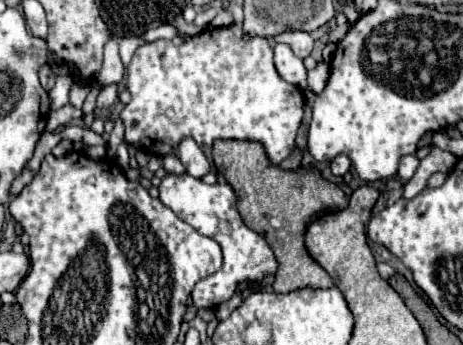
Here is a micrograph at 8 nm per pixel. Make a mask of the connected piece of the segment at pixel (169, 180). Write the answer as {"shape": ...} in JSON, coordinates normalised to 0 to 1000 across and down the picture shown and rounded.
{"shape":[[[359,504],[346,533],[346,580],[354,597],[363,597],[389,638],[423,661],[432,678],[462,690],[484,736],[484,765],[479,777],[458,794],[436,806],[419,841],[415,841],[415,875],[423,893],[467,893],[479,875],[497,870],[510,835],[527,817],[557,823],[566,817],[579,794],[596,794],[600,759],[579,713],[579,701],[549,667],[540,667],[514,609],[510,609],[510,562],[497,545],[497,533],[462,533],[449,539],[428,516],[415,516],[410,504]]]}

